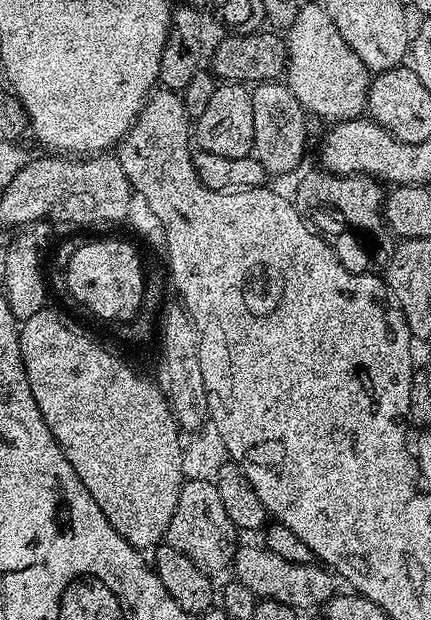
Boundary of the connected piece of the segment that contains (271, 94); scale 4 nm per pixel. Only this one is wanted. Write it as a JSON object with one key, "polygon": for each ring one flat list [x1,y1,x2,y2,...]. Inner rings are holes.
{"polygon":[[260,82,251,89,254,110,252,151,269,177,284,176,300,164,308,144,309,117,284,82],[308,119,308,120,307,120]]}

